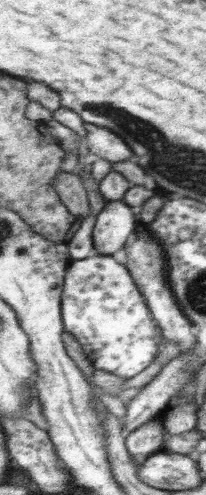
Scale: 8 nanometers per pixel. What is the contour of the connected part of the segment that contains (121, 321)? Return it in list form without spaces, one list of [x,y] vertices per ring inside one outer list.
[[[94,255],[72,261],[62,285],[62,321],[95,370],[106,370],[129,379],[145,369],[164,342],[153,318],[129,273],[115,259]]]

